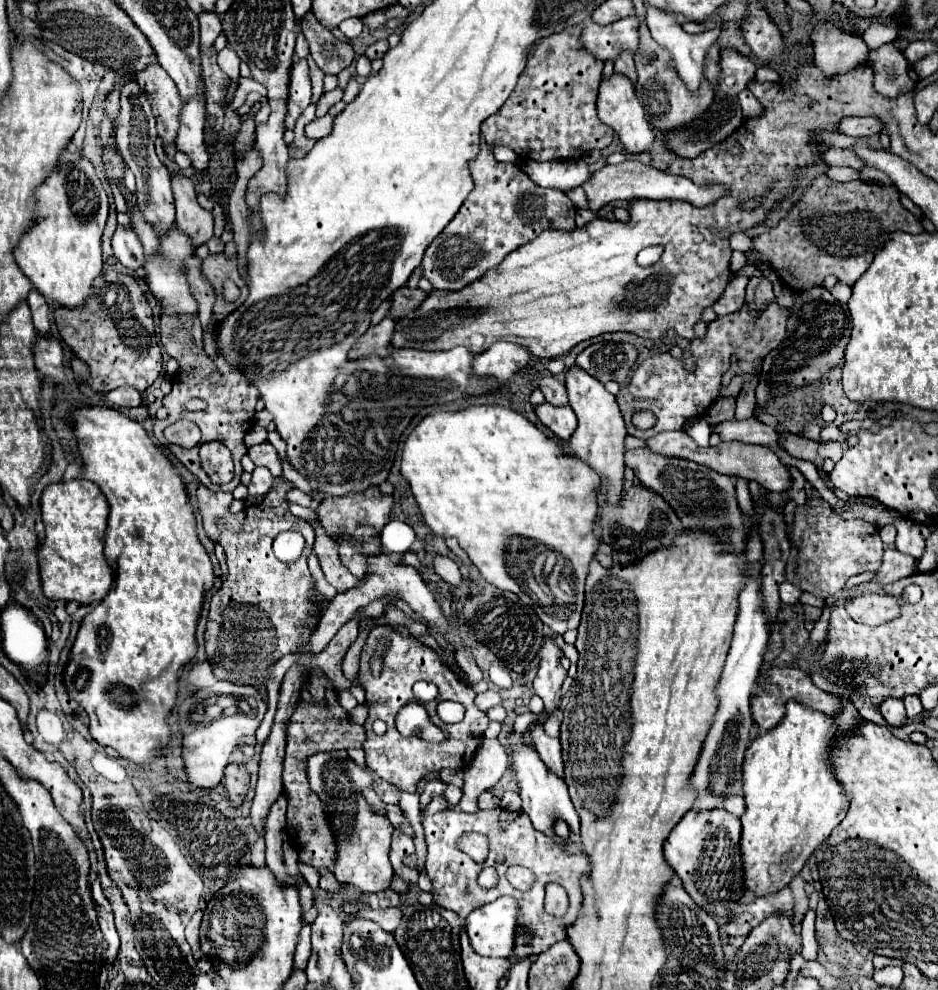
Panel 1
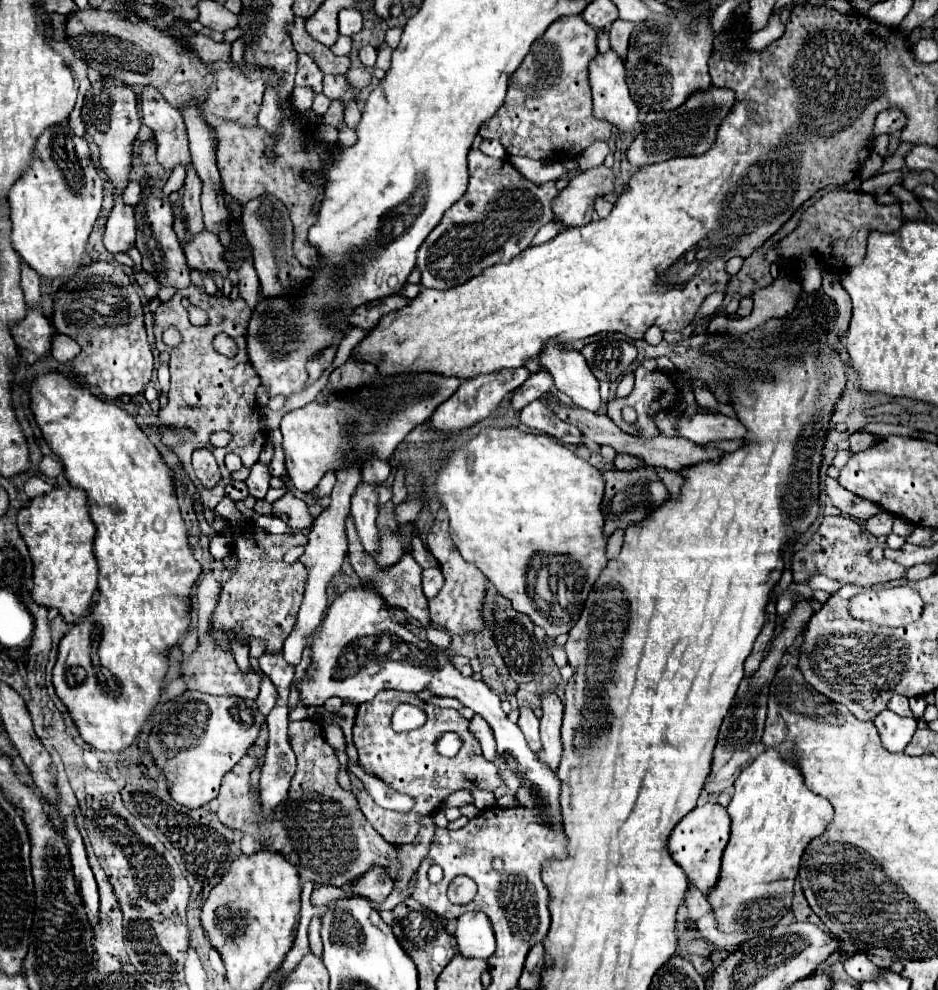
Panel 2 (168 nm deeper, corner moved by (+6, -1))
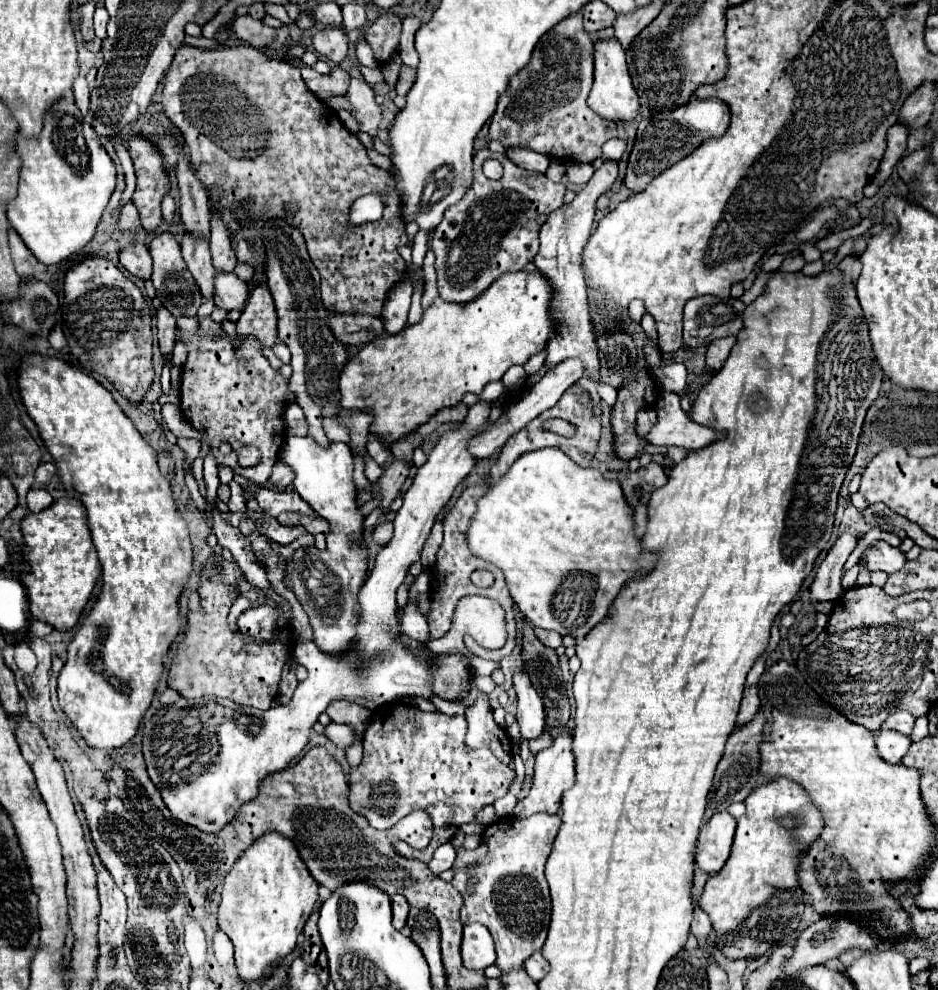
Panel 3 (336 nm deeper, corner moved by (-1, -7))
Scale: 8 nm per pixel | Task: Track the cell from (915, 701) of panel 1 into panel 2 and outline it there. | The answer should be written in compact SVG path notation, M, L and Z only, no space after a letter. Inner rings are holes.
M894 694L894 696L890 698L888 710L896 712L898 716L912 716L912 710L910 710L910 706L908 706L908 698L906 698L906 696L898 696L898 694Z

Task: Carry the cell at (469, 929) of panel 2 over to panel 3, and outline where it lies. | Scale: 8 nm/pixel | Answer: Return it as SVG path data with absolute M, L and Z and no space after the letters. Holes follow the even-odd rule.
M467 924L463 928L463 942L461 942L461 956L465 968L483 970L495 964L495 944L489 930L481 924Z

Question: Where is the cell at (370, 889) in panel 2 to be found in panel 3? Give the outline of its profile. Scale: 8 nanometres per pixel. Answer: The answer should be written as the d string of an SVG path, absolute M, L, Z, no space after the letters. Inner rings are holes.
M395 894L395 896L391 896L391 906L393 906L393 926L397 930L401 930L407 920L409 902L405 902L405 898L401 894Z

